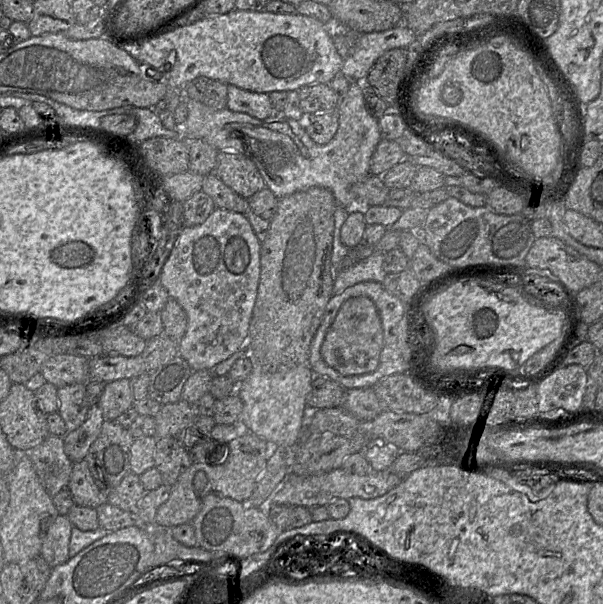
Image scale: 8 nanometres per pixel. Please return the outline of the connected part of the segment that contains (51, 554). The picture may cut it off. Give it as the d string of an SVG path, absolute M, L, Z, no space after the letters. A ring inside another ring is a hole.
M59 514L43 536L40 556L51 568L67 562L72 523L67 515Z

